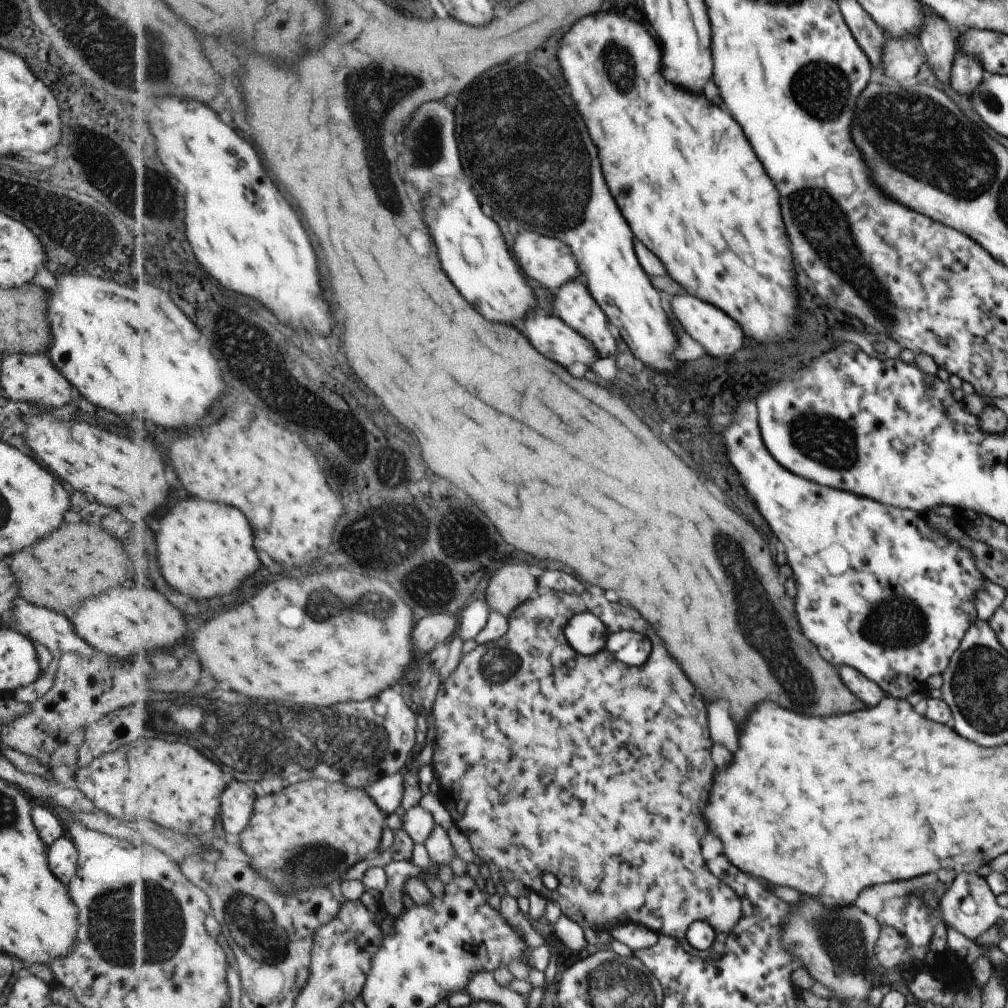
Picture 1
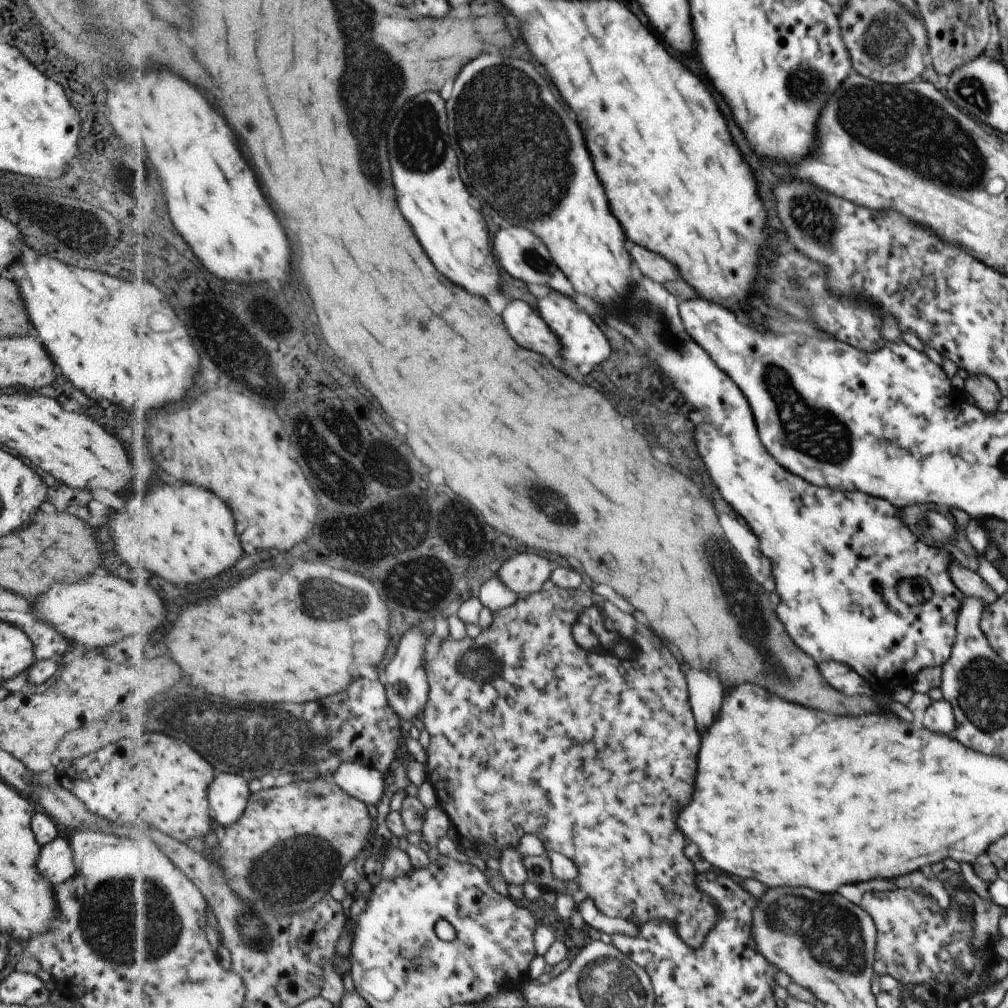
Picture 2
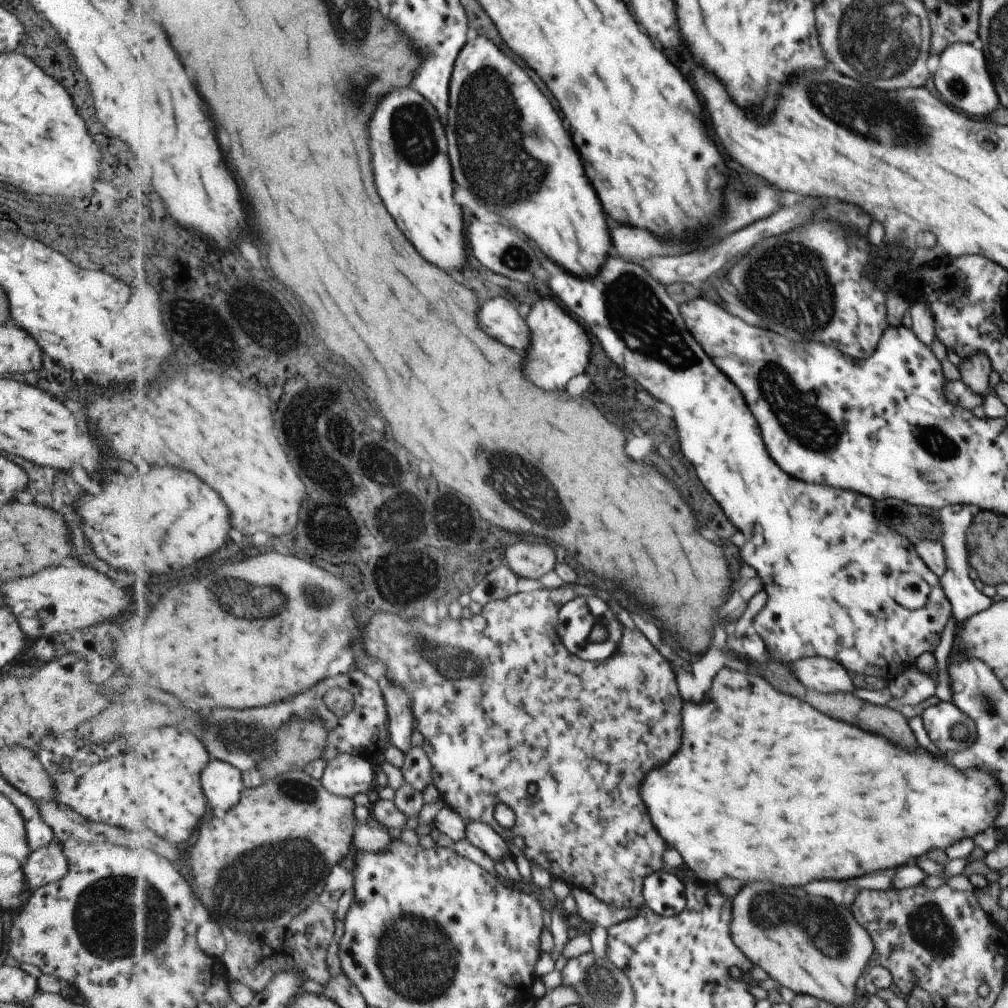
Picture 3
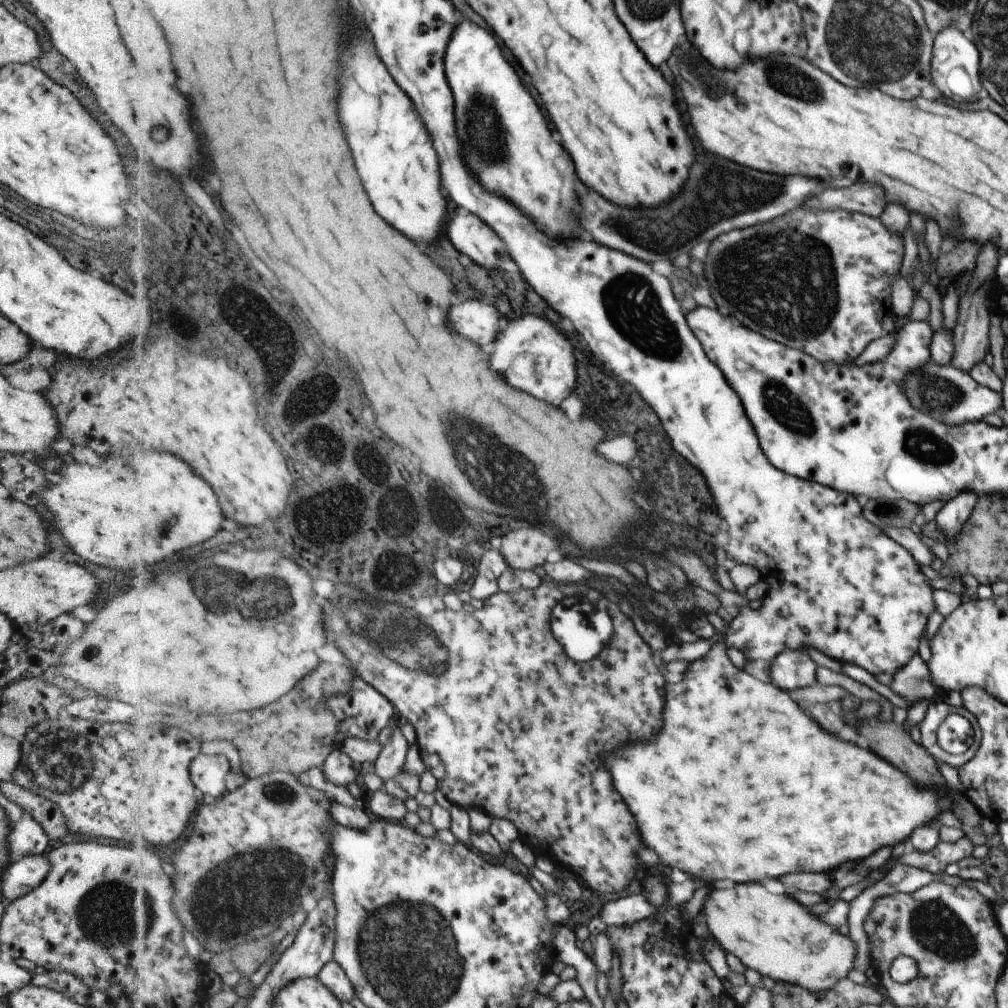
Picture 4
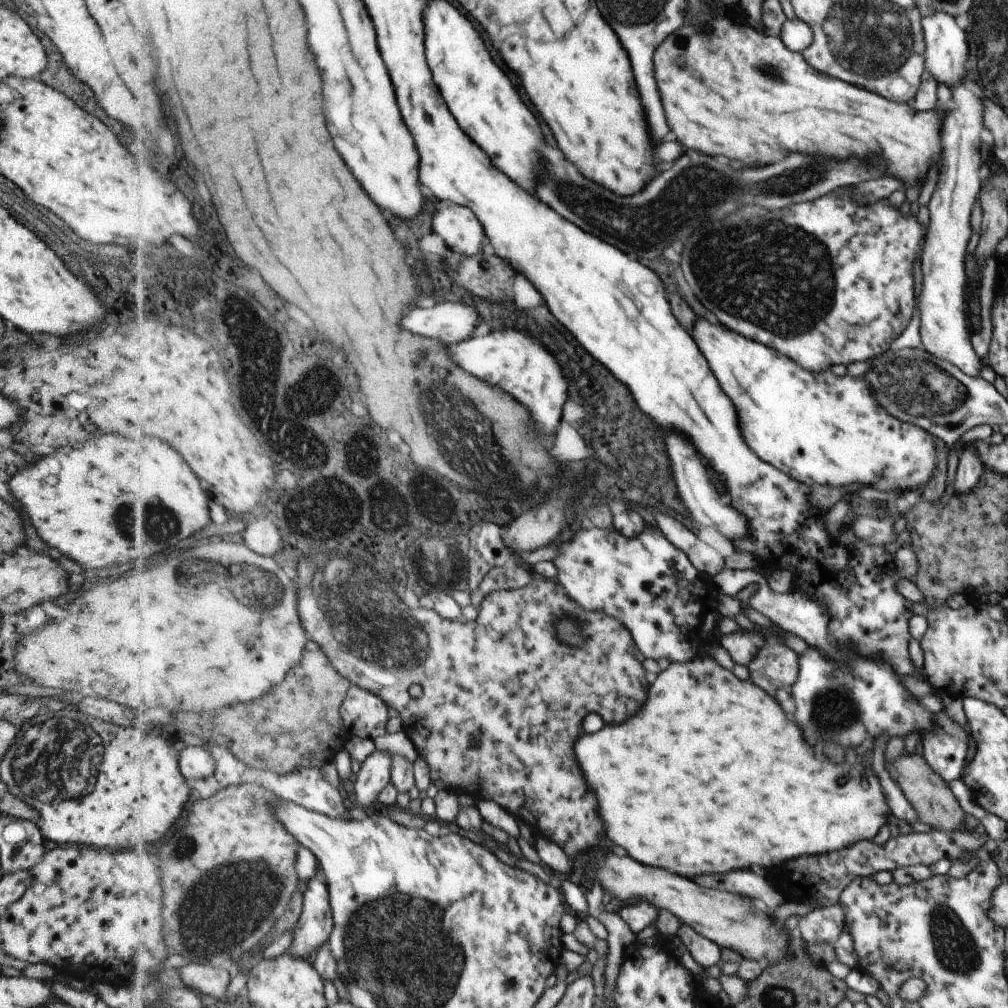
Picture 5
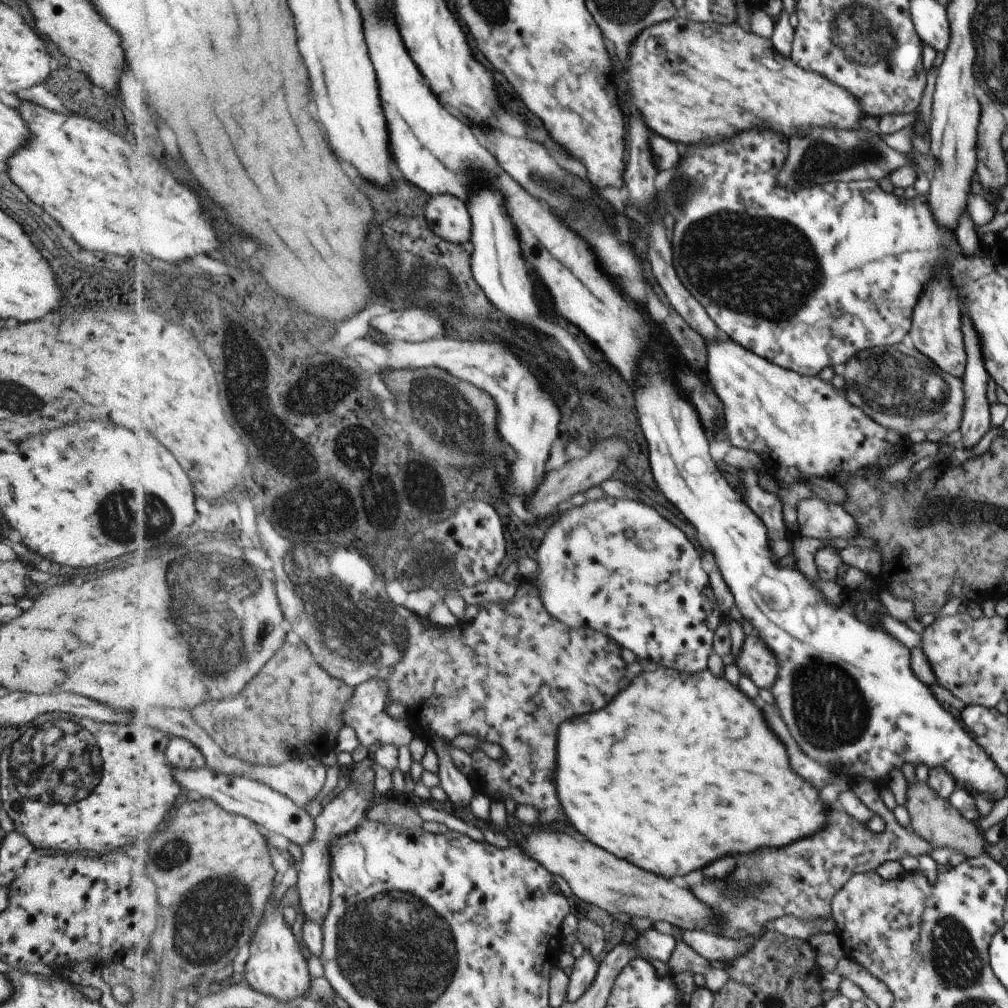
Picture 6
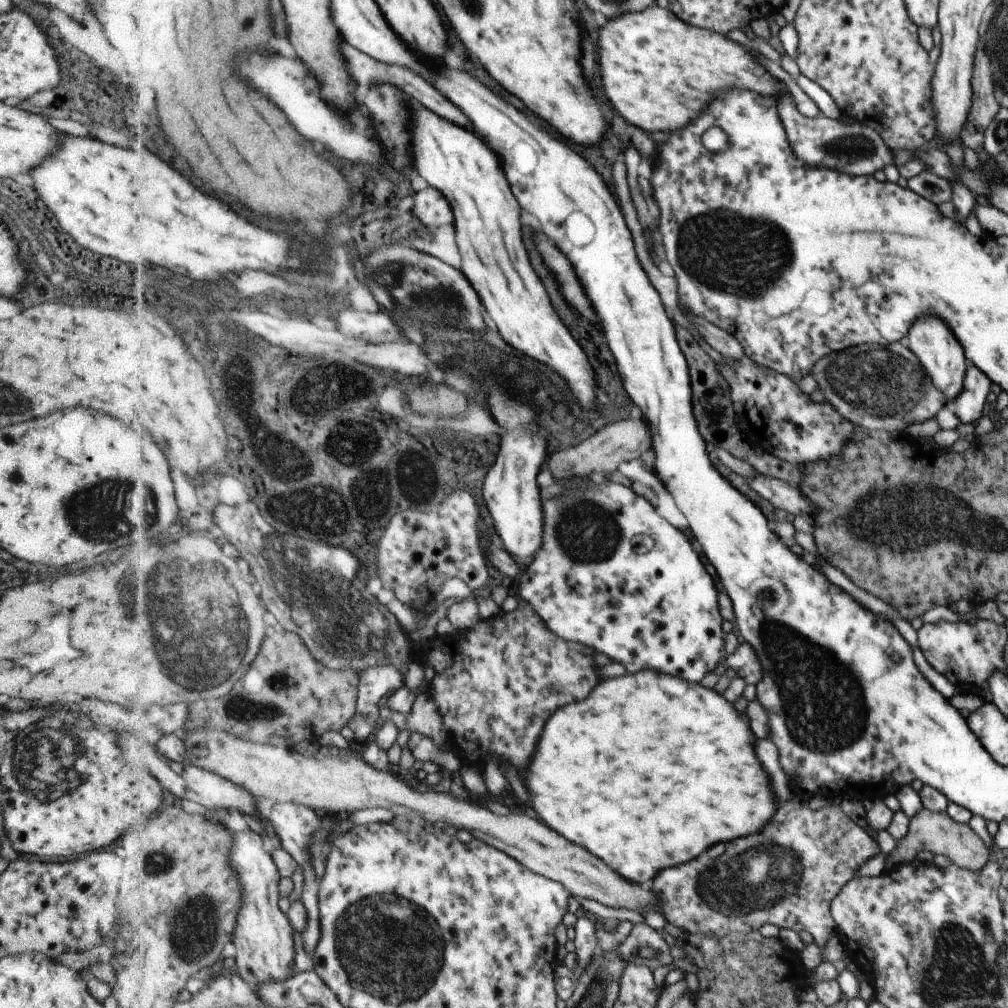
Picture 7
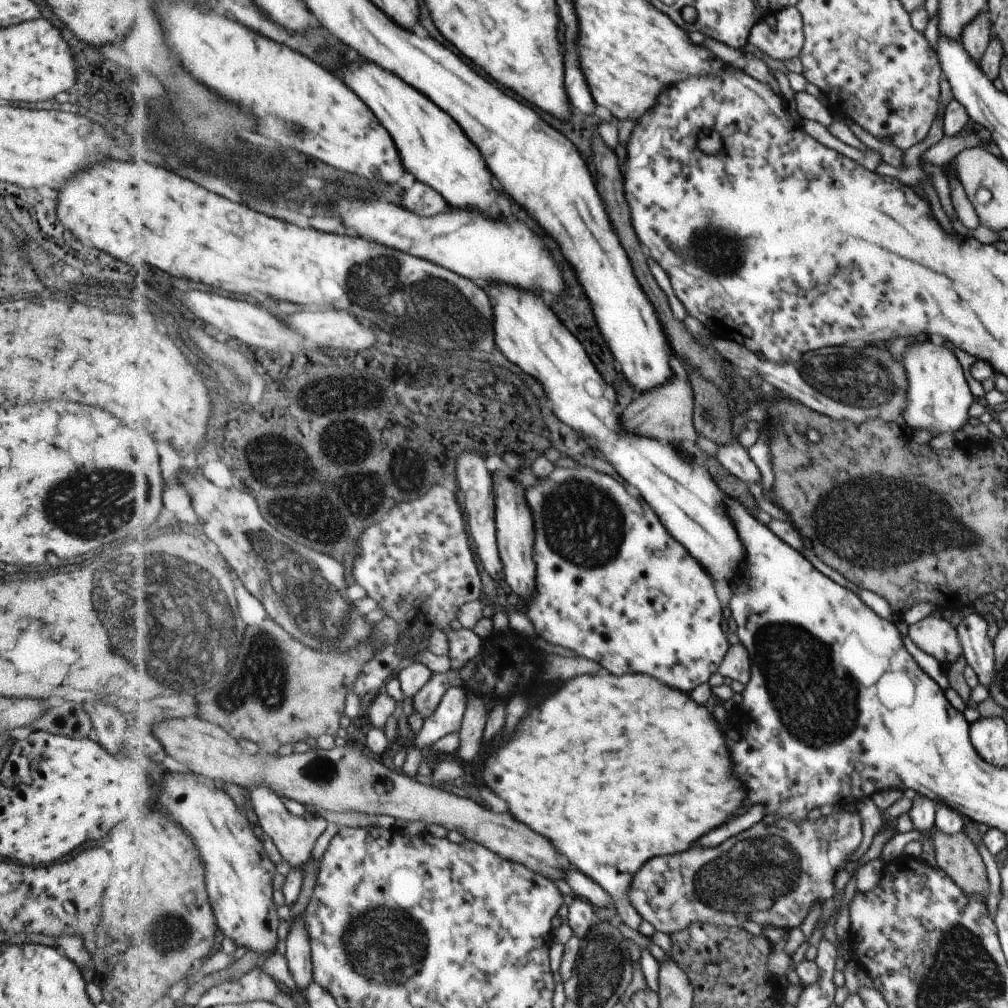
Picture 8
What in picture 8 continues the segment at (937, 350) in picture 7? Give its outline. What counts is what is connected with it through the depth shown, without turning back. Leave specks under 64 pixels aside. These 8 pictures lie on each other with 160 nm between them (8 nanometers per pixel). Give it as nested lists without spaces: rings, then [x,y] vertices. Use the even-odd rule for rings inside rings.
[[[933,340],[913,341],[901,349],[901,363],[906,373],[906,407],[903,409],[903,422],[911,430],[936,430],[941,434],[954,434],[967,420],[967,408],[973,396],[963,378],[961,366],[953,352]]]

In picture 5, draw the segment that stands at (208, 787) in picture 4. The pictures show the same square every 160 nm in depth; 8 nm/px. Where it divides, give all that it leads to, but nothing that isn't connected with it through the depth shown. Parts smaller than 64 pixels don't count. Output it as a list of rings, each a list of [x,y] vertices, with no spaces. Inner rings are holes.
[[[189,745],[180,754],[180,764],[183,774],[189,780],[207,780],[215,774],[215,758],[213,753],[203,745],[201,747]]]

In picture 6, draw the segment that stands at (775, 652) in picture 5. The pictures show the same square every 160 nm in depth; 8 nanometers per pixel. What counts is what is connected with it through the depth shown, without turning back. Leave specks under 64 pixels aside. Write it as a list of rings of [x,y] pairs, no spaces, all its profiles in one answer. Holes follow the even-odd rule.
[[[758,635],[745,636],[744,643],[737,655],[736,666],[758,688],[773,687],[779,676],[779,661],[772,650]]]

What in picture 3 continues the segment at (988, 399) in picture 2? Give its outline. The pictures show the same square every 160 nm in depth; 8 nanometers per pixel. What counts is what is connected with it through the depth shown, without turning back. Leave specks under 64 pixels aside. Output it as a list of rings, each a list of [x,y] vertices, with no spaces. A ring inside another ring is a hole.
[[[981,353],[971,355],[964,361],[960,361],[958,371],[960,380],[971,392],[984,397],[990,391],[989,387],[989,359]]]

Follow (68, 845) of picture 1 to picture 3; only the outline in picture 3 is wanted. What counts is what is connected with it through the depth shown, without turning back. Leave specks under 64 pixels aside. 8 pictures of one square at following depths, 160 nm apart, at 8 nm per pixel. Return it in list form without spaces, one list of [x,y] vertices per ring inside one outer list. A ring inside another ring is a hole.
[[[53,843],[29,852],[23,864],[24,881],[29,891],[58,881],[67,871],[67,859],[62,848]]]

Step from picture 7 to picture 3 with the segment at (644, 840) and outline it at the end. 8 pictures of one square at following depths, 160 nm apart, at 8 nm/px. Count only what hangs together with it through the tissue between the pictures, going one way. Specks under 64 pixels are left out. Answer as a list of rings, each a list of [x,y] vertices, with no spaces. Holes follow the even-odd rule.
[[[724,668],[723,672],[716,676],[713,690],[709,692],[705,702],[683,706],[683,718],[683,748],[667,766],[653,770],[647,776],[647,782],[643,784],[643,800],[647,800],[647,806],[651,808],[651,818],[655,820],[655,826],[669,842],[669,846],[677,846],[677,850],[685,856],[689,868],[705,882],[721,882],[723,878],[737,878],[747,882],[769,880],[791,888],[803,886],[813,880],[847,880],[875,870],[901,867],[901,864],[914,862],[918,856],[929,851],[943,851],[962,838],[972,839],[976,834],[993,828],[994,820],[998,818],[1006,799],[999,781],[988,772],[975,767],[960,771],[954,765],[949,766],[950,763],[945,757],[935,758],[921,747],[915,752],[897,748],[883,736],[863,732],[853,724],[845,724],[819,714],[809,704],[799,702],[799,698],[775,690],[765,677],[753,676],[753,673],[747,674],[747,671]]]

